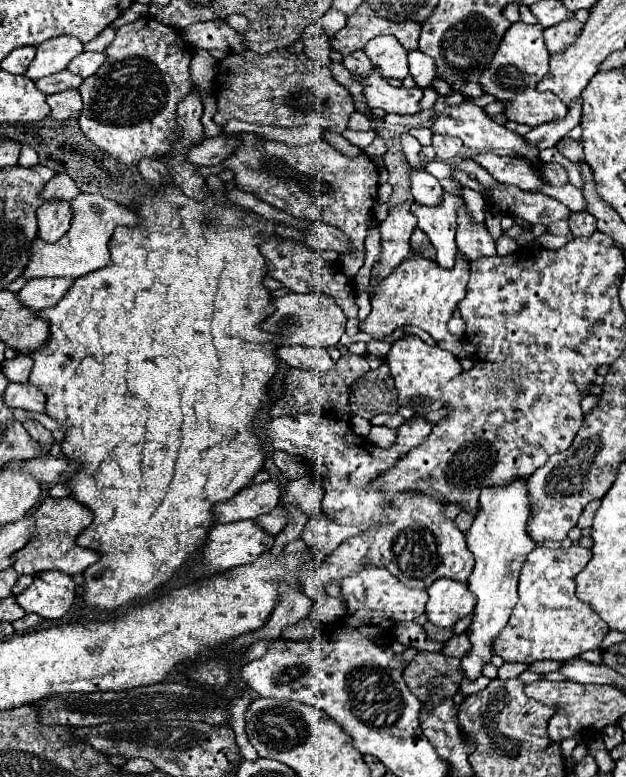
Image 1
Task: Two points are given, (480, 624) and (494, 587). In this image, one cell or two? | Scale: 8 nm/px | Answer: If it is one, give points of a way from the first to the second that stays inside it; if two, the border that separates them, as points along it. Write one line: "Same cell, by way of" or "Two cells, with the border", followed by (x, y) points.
Same cell, by way of (488, 605)

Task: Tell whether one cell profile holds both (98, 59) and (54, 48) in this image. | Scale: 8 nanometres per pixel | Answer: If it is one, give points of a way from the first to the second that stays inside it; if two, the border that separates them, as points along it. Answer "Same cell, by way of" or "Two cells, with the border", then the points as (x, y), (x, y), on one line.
Two cells, with the border (67, 69), (69, 63), (71, 63), (71, 61), (75, 59), (77, 55), (84, 53), (84, 51)

